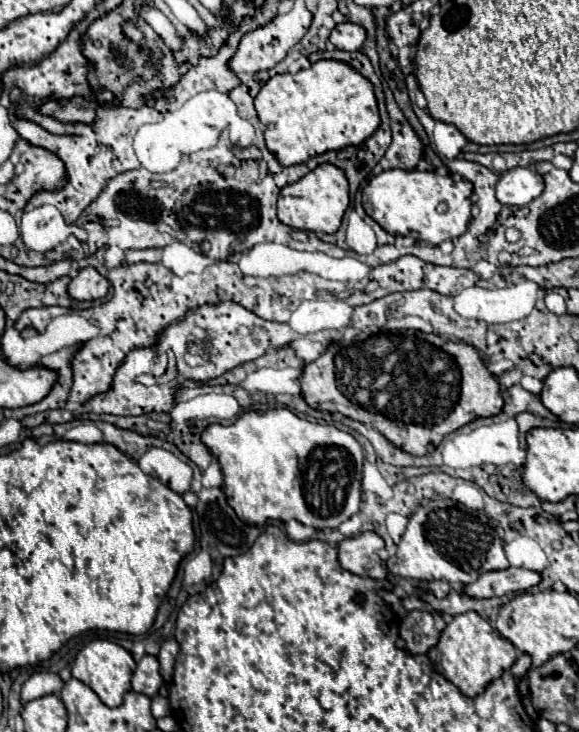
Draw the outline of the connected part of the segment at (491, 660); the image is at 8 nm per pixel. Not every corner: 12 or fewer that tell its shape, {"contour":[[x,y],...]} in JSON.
{"contour":[[477,612],[453,618],[427,652],[473,698],[517,650]]}

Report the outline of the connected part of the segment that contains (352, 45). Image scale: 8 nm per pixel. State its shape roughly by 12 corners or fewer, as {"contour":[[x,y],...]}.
{"contour":[[337,24],[329,40],[339,50],[361,50],[367,38],[359,24]]}

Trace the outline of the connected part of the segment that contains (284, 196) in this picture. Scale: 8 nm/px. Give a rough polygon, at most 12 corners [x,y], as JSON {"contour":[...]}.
{"contour":[[325,162],[281,190],[277,216],[333,234],[349,206],[347,176]]}

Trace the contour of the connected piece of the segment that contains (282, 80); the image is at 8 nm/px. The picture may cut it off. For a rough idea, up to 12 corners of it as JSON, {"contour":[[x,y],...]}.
{"contour":[[319,60],[275,74],[255,108],[283,166],[381,126],[373,84]]}

